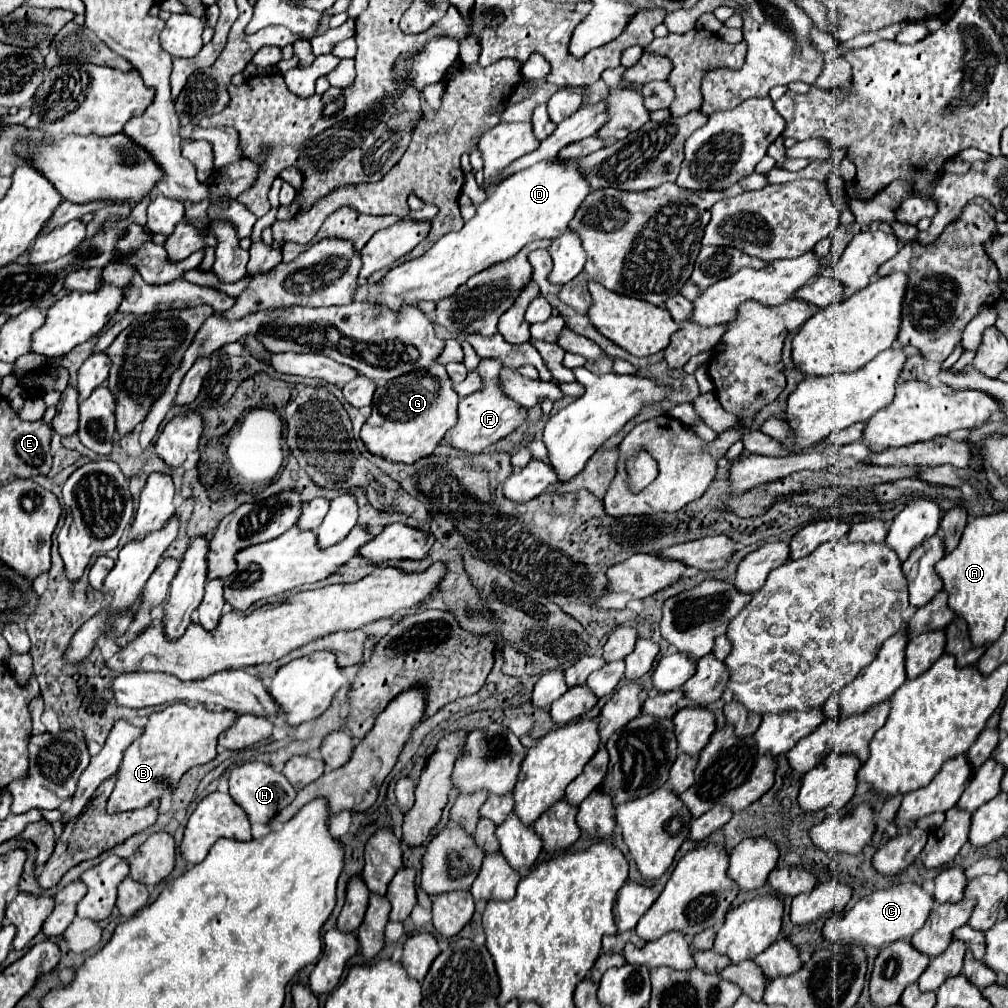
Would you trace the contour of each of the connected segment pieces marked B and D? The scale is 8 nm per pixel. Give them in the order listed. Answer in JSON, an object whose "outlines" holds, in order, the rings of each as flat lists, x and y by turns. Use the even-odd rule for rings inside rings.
{"outlines":[[[182,702,170,704,164,710,150,714,144,734,136,738,124,752,116,786,108,798,108,814,144,808,150,802,160,800,166,788,176,788,180,776,188,768,206,764,216,756,218,736,222,730,234,724,234,718,238,718,238,714,232,710,212,712,202,704,188,706]],[[556,156,502,180,492,196,478,206,476,216,468,220,462,230,442,236,440,242,434,244,424,256,392,268,378,288,374,300,390,306,392,310,398,310,400,304,416,304,418,300,436,302,454,294,454,290,472,274,512,258,526,244,540,238,552,240,564,234,576,210,592,192,590,182,576,162,578,158]]]}

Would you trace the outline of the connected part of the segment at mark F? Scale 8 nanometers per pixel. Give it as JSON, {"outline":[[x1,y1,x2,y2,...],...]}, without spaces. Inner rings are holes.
{"outline":[[492,380,482,390,460,400,458,424,454,426,454,430,450,430,450,434,446,434,446,442,450,442,454,448,476,454,512,434,516,428,526,424,526,420,528,420,528,408,522,408,518,402,506,396,502,392,500,380]]}

